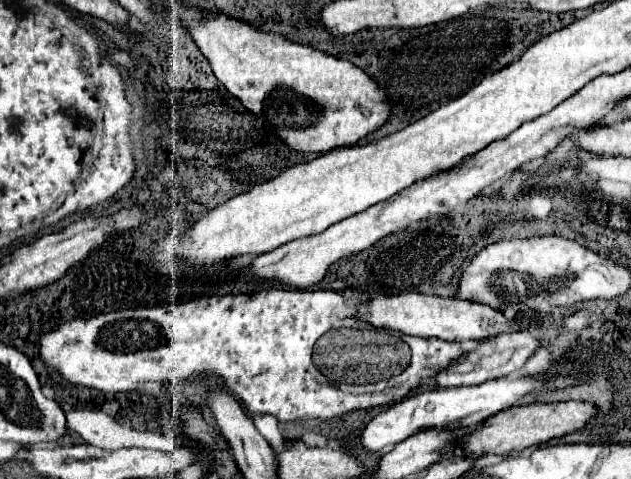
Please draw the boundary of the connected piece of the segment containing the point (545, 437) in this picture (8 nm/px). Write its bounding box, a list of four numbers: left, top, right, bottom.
[463,402,597,456]

